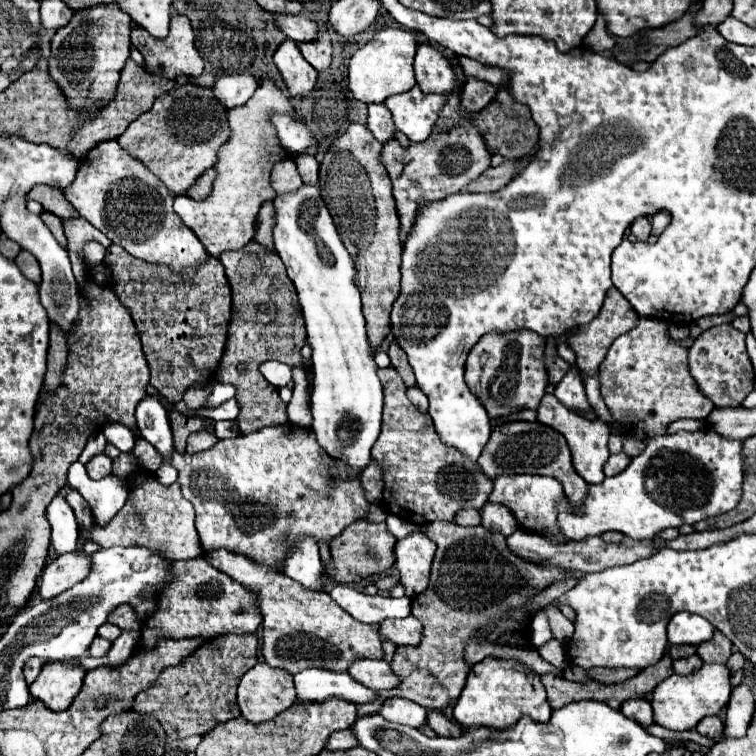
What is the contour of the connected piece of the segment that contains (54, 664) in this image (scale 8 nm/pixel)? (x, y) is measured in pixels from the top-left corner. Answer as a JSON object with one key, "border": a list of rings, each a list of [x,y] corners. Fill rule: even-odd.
{"border":[[[48,661],[44,663],[36,681],[30,685],[30,693],[34,699],[44,701],[48,709],[64,711],[82,689],[84,675],[86,671],[78,661]]]}

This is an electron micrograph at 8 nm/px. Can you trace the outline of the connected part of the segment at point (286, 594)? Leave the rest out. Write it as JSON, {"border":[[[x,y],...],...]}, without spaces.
{"border":[[[226,549],[206,551],[202,557],[244,587],[258,589],[258,603],[264,621],[262,655],[270,667],[280,667],[294,675],[308,667],[346,671],[356,659],[382,659],[384,653],[378,625],[356,621],[342,611],[342,607],[334,603],[326,591],[306,591],[300,583],[294,583],[294,579],[282,575],[280,571],[268,569],[246,555],[230,553]]]}

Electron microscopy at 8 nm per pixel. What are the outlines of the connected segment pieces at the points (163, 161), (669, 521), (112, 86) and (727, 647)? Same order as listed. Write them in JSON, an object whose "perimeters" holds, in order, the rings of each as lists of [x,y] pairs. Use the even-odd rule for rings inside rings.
{"perimeters":[[[[186,83],[158,97],[150,111],[130,123],[118,137],[118,143],[122,143],[122,149],[130,155],[140,159],[174,195],[186,195],[188,187],[208,167],[216,165],[218,149],[226,143],[228,135],[226,107],[214,97],[214,91]]],[[[714,429],[696,433],[678,431],[674,435],[656,437],[638,457],[630,461],[622,473],[606,477],[600,485],[590,485],[580,507],[574,507],[566,497],[562,497],[556,507],[558,521],[554,533],[560,533],[564,541],[584,541],[606,531],[620,531],[632,539],[652,539],[666,527],[680,527],[684,523],[694,525],[700,519],[728,513],[742,497],[742,463],[742,443],[724,439]]],[[[98,5],[76,11],[72,21],[52,37],[52,55],[48,57],[50,79],[62,89],[74,111],[96,115],[118,89],[120,71],[130,57],[132,19],[118,5]]],[[[716,631],[714,639],[698,647],[698,655],[702,657],[704,663],[726,663],[728,657],[732,655],[732,643],[726,635]]]]}

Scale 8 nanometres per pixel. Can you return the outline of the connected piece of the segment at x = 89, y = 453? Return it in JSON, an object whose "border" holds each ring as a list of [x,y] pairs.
{"border":[[[102,433],[92,435],[92,437],[88,439],[88,443],[86,443],[86,447],[84,447],[84,451],[80,454],[78,461],[85,465],[94,455],[102,453],[104,447],[106,447],[106,437],[104,437]]]}

